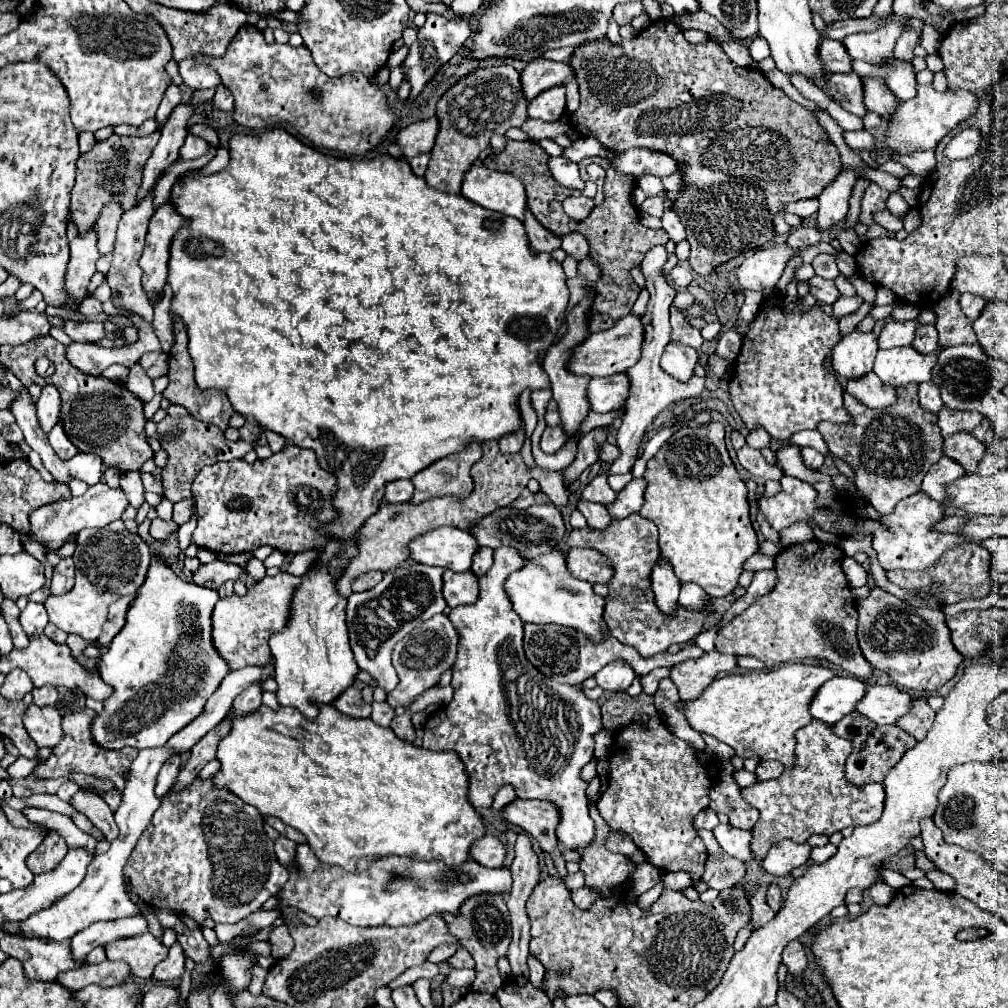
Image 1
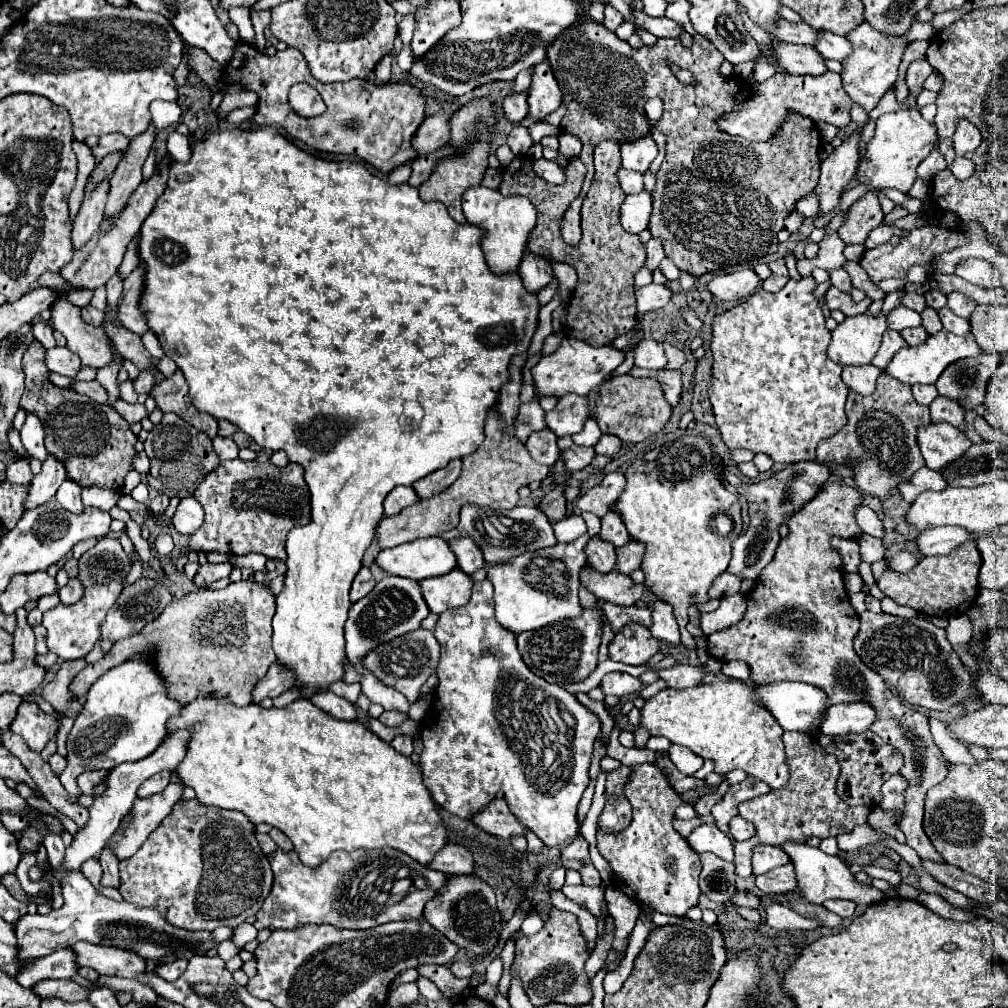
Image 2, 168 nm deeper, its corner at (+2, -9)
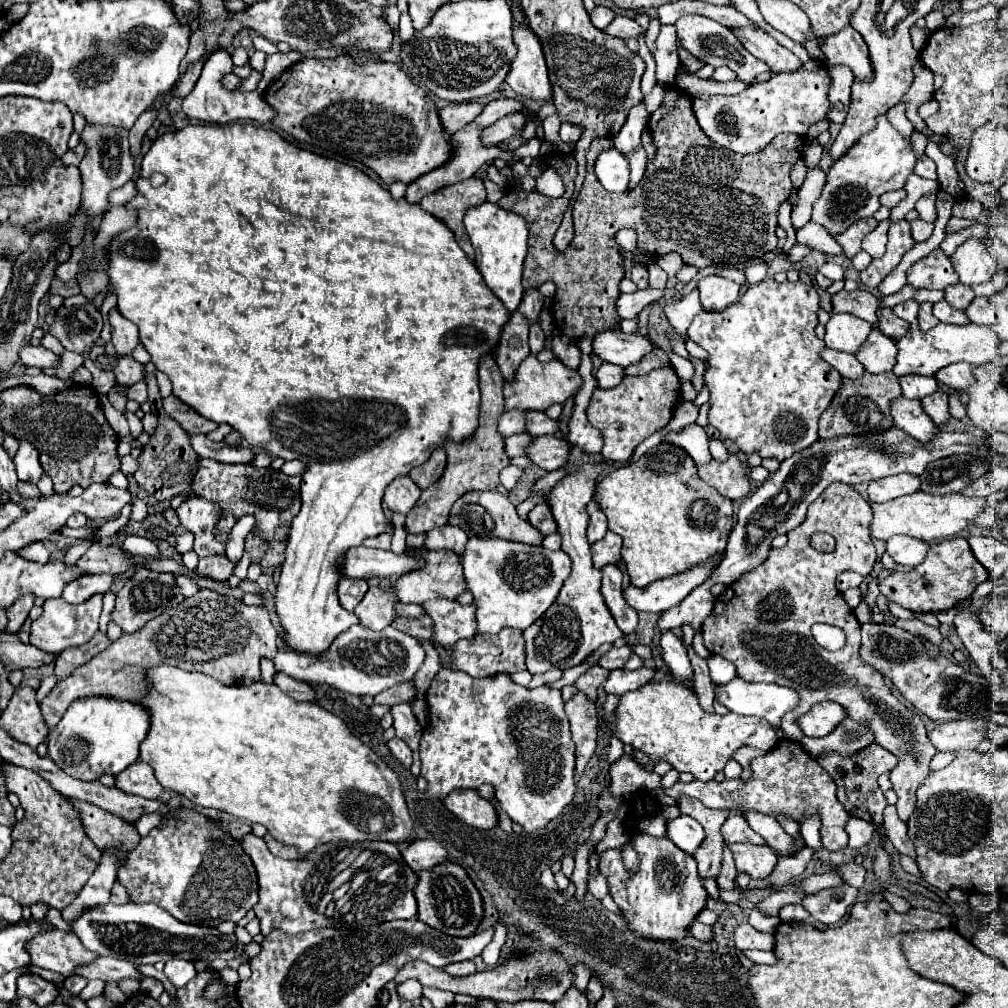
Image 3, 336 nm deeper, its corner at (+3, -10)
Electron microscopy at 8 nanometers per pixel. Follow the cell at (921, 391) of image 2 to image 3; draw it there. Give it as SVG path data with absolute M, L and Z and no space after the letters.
M918 374L910 378L900 378L900 386L902 386L904 398L910 398L910 400L922 400L924 396L930 396L940 390L936 378L922 378Z

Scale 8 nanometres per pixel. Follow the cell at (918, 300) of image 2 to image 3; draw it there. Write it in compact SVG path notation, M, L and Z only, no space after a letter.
M906 300L900 302L892 308L892 312L910 322L910 334L906 334L906 338L898 340L898 362L892 368L892 372L896 376L908 376L908 374L920 374L920 376L934 376L938 370L942 370L948 364L954 362L970 362L974 366L982 366L990 360L994 360L996 352L998 352L998 344L1000 338L988 328L988 326L974 326L974 324L966 324L966 326L950 326L950 324L938 324L936 328L922 332L918 328L918 310L920 304L916 300Z

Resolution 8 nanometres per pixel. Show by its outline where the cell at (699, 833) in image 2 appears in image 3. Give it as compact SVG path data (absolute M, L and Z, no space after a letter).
M680 816L670 820L666 836L674 840L678 848L684 850L686 854L694 854L700 848L700 844L706 840L704 828L690 816Z

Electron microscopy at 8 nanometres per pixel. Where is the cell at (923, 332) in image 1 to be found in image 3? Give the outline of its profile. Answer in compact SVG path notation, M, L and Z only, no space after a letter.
M880 308L880 318L878 320L880 320L880 330L894 340L900 340L910 330L910 324L902 318L896 318L890 308Z

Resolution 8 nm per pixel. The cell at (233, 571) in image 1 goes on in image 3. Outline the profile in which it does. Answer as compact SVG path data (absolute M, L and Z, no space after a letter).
M210 556L210 558L200 558L196 572L204 578L210 578L214 582L224 582L232 576L234 564L226 556Z

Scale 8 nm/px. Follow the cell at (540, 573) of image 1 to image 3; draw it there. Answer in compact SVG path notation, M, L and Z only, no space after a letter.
M470 538L462 556L464 578L478 606L478 630L482 634L498 634L502 628L524 630L534 624L558 598L564 580L572 572L572 560L564 550L546 550L544 546L522 546L518 542L502 542L500 538Z

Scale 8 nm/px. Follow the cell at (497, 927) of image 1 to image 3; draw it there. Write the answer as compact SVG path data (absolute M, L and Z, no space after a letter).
M444 862L442 866L434 866L434 870L430 872L418 872L418 876L420 882L416 886L416 898L418 918L422 922L450 936L472 936L478 932L478 926L484 918L484 902L472 878L462 866L454 862Z

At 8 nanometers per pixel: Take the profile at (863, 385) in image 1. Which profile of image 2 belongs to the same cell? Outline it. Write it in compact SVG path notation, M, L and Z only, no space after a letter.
M849 365L849 367L843 367L843 383L861 393L861 395L871 395L875 391L875 381L877 377L881 375L881 369L873 367L873 365L861 365L861 367L855 367L855 365Z

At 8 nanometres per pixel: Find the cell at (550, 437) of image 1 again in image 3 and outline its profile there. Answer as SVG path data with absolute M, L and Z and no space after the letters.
M514 434L506 438L506 454L510 454L510 458L516 456L526 456L528 446L534 442L534 436L530 434Z

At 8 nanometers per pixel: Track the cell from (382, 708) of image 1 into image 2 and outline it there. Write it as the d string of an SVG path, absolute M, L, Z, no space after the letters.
M385 711L381 717L379 717L379 721L383 723L383 725L389 725L389 727L395 727L395 725L399 725L401 721L407 721L409 717L405 715L405 713L397 713L397 711Z

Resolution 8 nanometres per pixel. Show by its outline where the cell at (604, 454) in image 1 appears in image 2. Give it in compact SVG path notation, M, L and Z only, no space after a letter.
M571 445L569 449L561 451L561 461L565 463L565 471L573 473L579 471L583 467L587 467L595 457L595 449L593 447L579 447L579 445Z

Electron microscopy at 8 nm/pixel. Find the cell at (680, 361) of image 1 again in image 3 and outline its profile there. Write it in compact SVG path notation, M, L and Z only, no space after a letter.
M620 330L598 334L598 338L594 338L594 342L592 342L594 354L598 354L602 360L618 364L622 368L638 364L652 350L654 350L654 346L648 338L636 336L636 334L624 334Z

